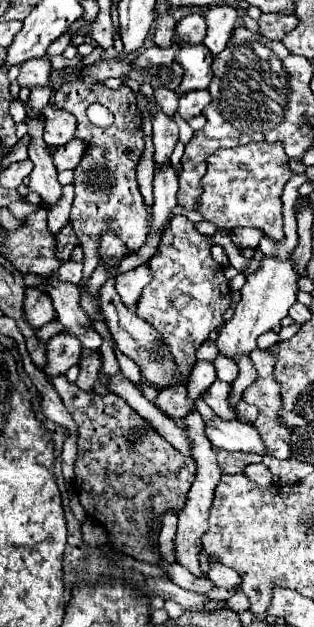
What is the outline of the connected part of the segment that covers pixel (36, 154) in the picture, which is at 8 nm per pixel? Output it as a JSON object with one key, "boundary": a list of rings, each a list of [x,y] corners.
{"boundary":[[[25,103],[27,109],[27,135],[31,137],[29,141],[29,159],[33,161],[33,171],[31,171],[31,181],[29,189],[37,191],[43,199],[45,209],[53,209],[57,201],[63,197],[63,185],[57,181],[57,169],[53,165],[53,155],[49,153],[47,143],[43,141],[43,127],[45,121],[41,119],[41,113],[33,111],[29,103]]]}

